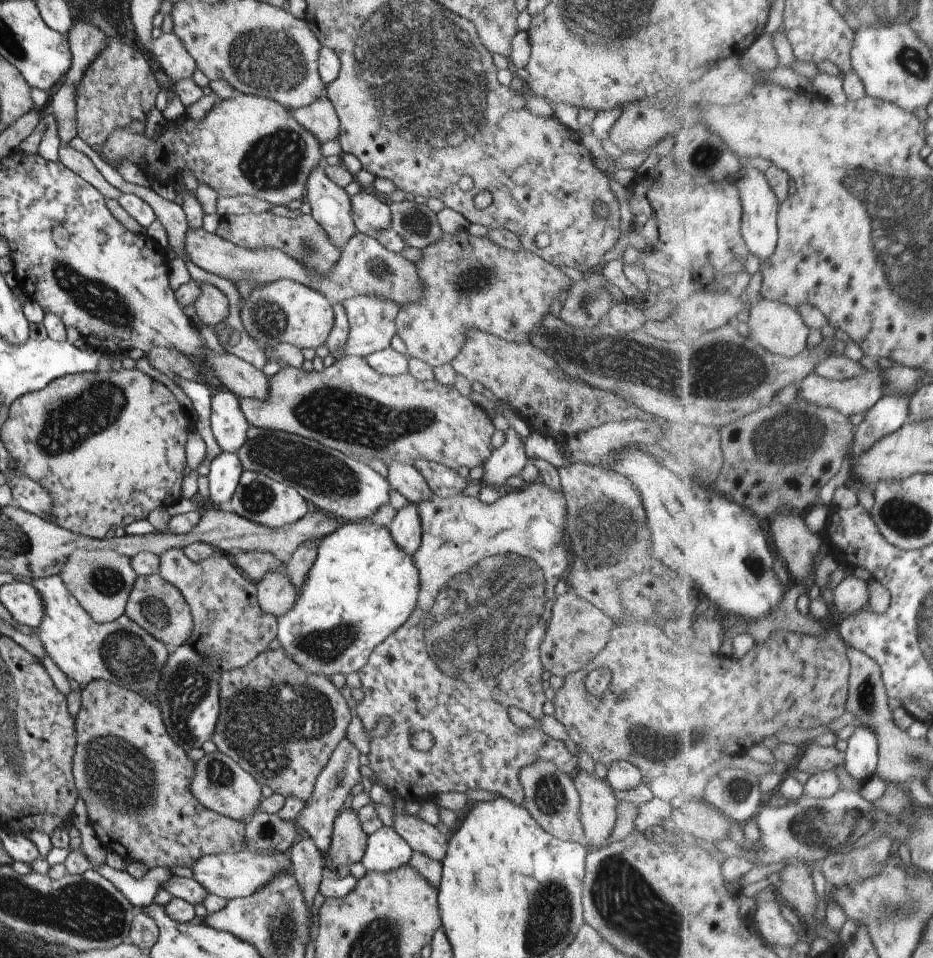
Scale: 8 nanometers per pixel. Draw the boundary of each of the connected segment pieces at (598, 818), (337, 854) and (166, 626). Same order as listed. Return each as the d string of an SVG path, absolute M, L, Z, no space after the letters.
M581 770L572 781L580 800L578 816L584 830L583 844L597 848L607 845L607 837L616 819L615 806L618 801L612 786L594 772Z
M351 808L336 814L332 824L328 851L322 854L326 875L337 866L353 864L363 856L368 835L363 832L356 812Z
M158 574L137 576L127 597L124 614L169 649L185 644L193 628L192 614L185 599L177 588L166 583Z

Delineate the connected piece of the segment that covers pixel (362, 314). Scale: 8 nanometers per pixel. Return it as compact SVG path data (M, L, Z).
M357 295L341 304L348 318L348 335L340 348L344 356L366 357L389 347L389 340L395 335L394 320L399 309L394 302L372 295Z

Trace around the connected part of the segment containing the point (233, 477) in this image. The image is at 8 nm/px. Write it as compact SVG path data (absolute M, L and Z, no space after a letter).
M220 451L208 466L208 502L217 504L219 508L227 508L241 471L242 466L236 453Z

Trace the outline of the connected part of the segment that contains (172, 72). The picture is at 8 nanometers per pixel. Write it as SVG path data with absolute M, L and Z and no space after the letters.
M172 32L161 33L154 39L150 52L171 82L191 79L191 74L196 69L194 60Z

